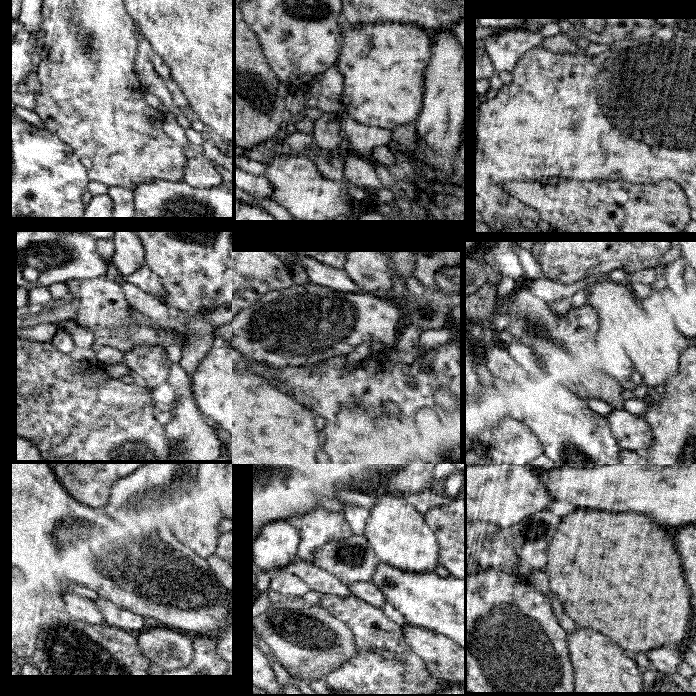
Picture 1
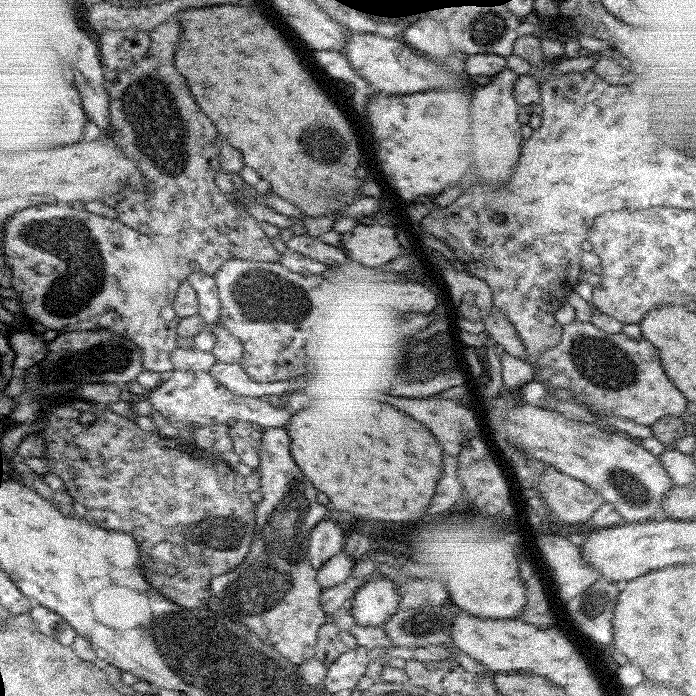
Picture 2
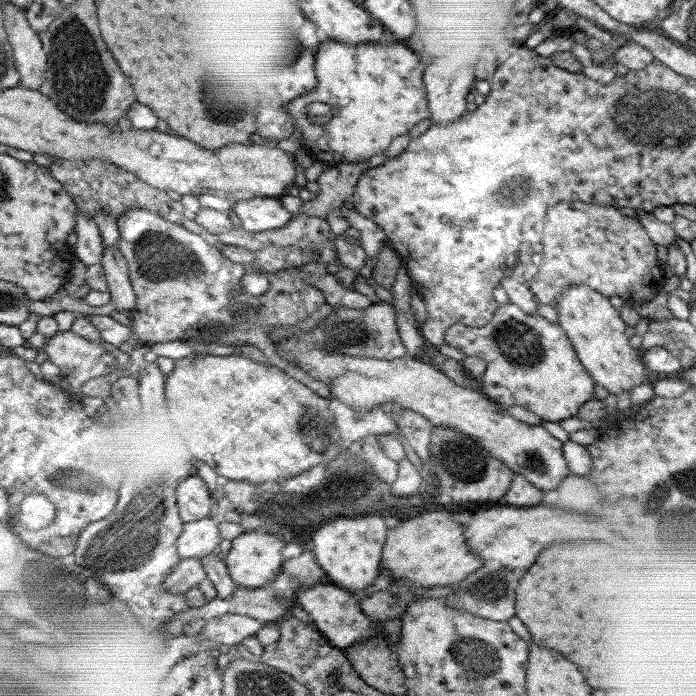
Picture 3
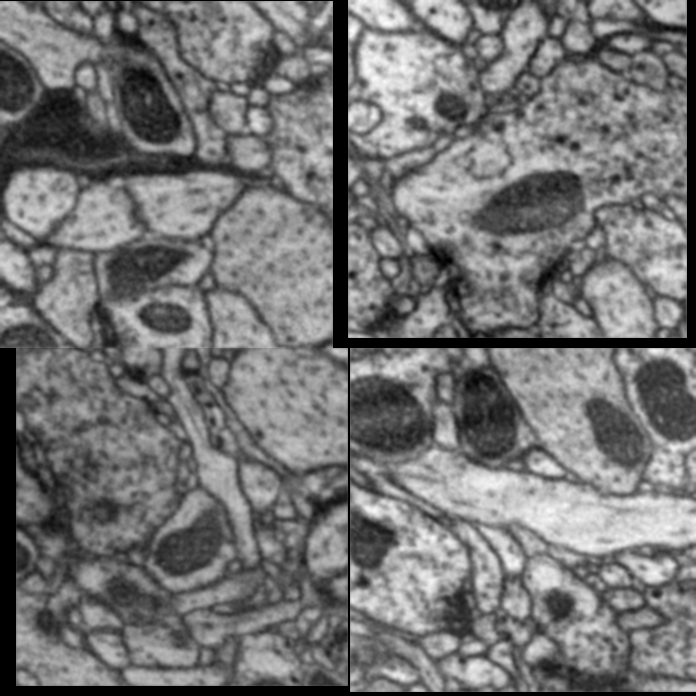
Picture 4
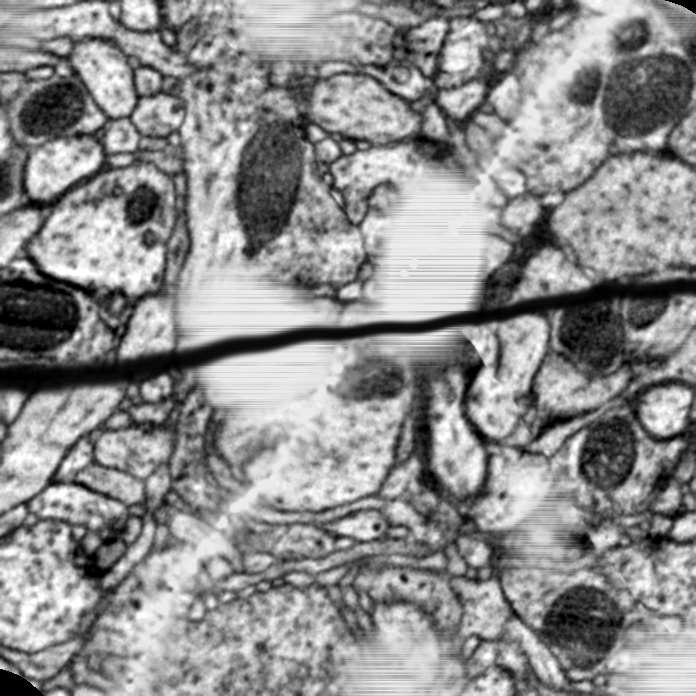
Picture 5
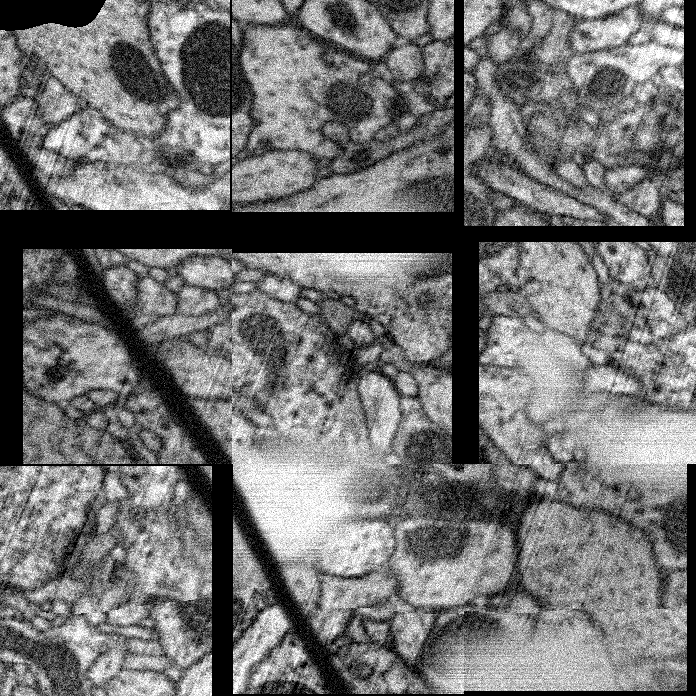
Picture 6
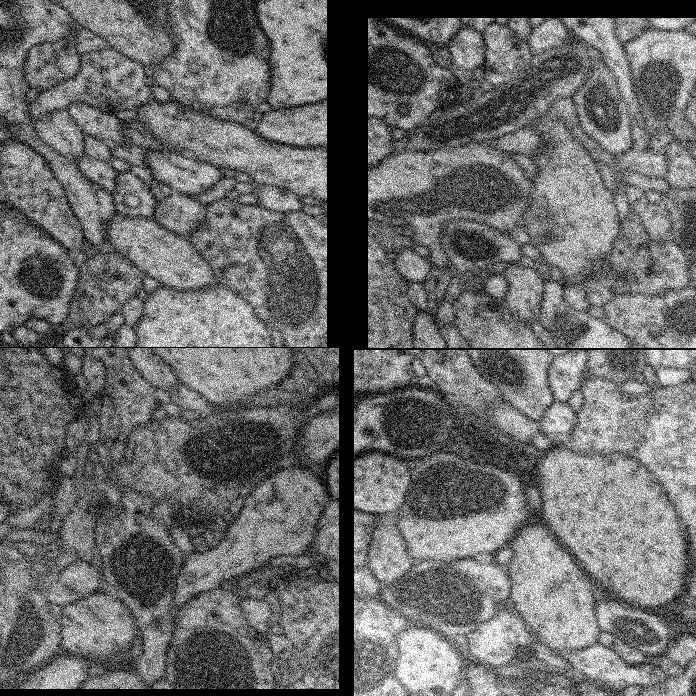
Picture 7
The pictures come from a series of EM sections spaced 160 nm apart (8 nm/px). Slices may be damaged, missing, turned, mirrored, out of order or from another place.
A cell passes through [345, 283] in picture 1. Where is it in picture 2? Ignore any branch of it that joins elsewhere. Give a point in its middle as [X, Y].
[404, 296]

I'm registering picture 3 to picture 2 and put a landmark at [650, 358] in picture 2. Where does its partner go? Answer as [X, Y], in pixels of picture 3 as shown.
[572, 348]

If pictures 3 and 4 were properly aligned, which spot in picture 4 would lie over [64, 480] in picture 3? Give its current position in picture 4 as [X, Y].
[135, 476]

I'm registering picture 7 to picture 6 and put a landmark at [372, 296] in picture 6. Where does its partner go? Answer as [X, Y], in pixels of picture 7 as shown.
[425, 232]

